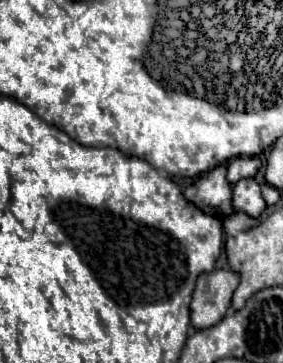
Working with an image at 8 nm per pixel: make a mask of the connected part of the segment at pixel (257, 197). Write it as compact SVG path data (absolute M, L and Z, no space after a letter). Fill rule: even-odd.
M247 178L249 184L235 184L233 186L233 206L235 210L247 212L251 216L259 216L265 210L265 200L261 194L261 186L255 178Z

